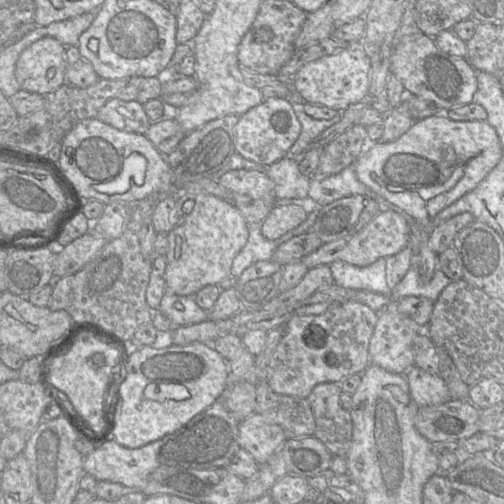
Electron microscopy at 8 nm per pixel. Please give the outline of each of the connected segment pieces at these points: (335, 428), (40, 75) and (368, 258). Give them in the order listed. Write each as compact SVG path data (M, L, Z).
M325 382L314 387L307 397L316 429L314 435L333 456L347 459L352 439L350 412L340 405L342 390L338 383Z
M43 37L28 46L16 63L21 89L47 95L66 82L66 47L53 37Z
M393 209L382 210L362 229L352 235L322 244L317 250L304 256L301 261L312 269L320 265L330 265L336 260L364 267L374 263L379 258L395 255L410 243L412 225L405 216Z

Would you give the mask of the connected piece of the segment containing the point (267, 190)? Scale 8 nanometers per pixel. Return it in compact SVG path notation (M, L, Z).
M231 170L223 174L218 182L232 192L232 205L241 212L248 224L262 223L275 206L275 183L263 171Z

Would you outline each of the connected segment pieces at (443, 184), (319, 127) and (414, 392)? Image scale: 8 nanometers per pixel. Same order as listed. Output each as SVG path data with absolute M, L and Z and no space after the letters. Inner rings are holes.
M437 110L433 116L414 121L410 129L393 142L369 143L353 165L363 184L412 217L420 231L420 276L429 282L438 268L438 255L429 244L433 219L477 187L501 157L500 139L487 121L455 121Z
M291 101L294 111L301 123L301 133L290 149L290 155L295 157L301 157L308 149L310 143L320 135L324 130L330 126L338 123L341 120L341 114L337 114L335 117L329 120L314 119L307 115L304 110L303 101Z
M413 365L404 373L410 394L419 407L435 406L451 400L450 391L438 374L430 374Z

